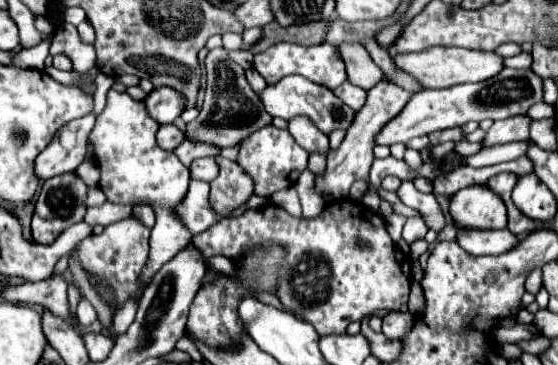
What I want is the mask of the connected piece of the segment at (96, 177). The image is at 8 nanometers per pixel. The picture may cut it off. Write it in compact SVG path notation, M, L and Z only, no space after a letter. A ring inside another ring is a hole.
M84 161L78 169L76 169L78 177L88 185L88 187L98 187L98 181L100 181L100 171L96 167L94 161Z

